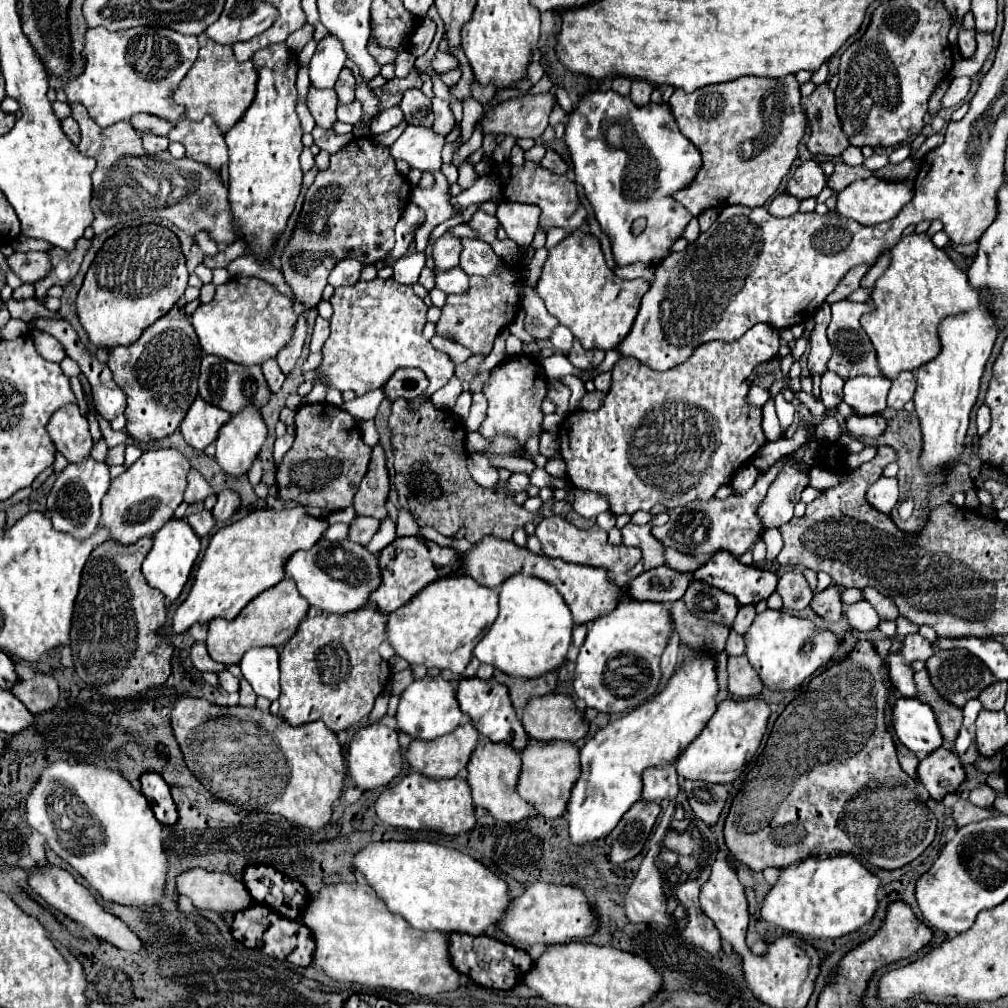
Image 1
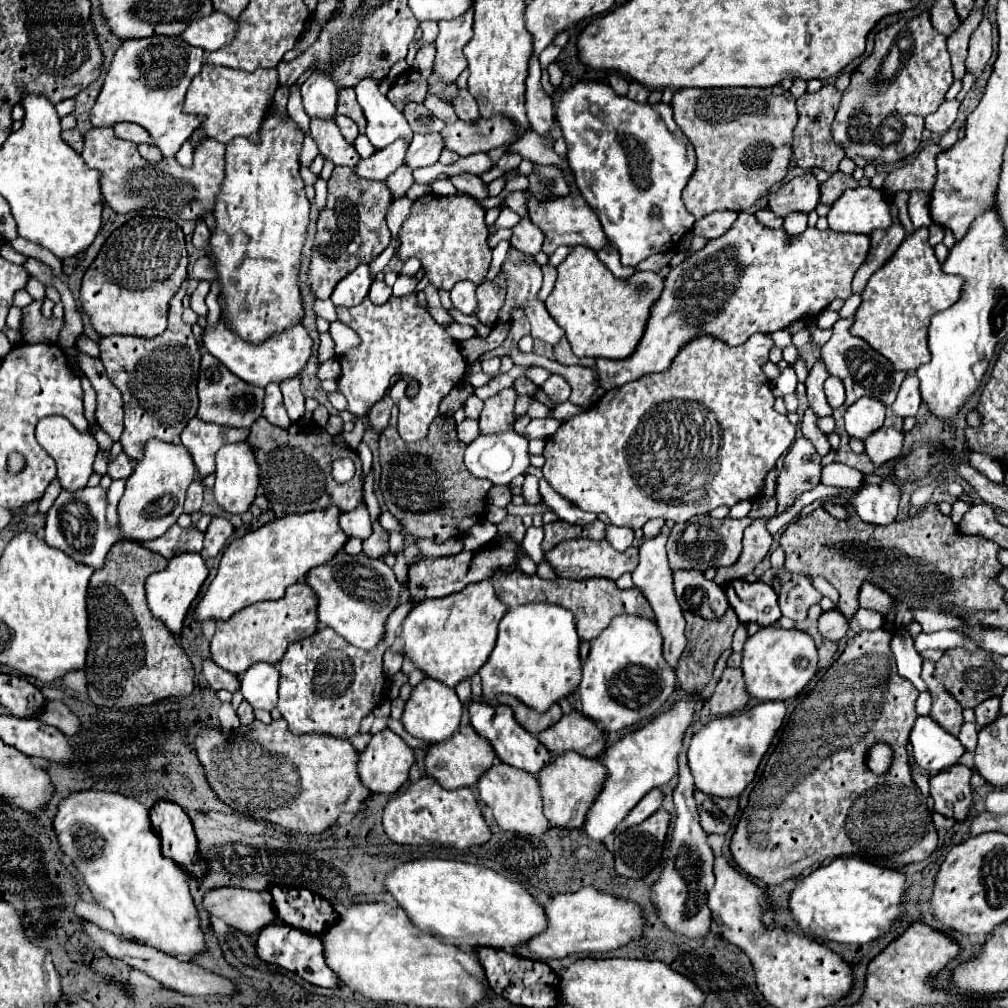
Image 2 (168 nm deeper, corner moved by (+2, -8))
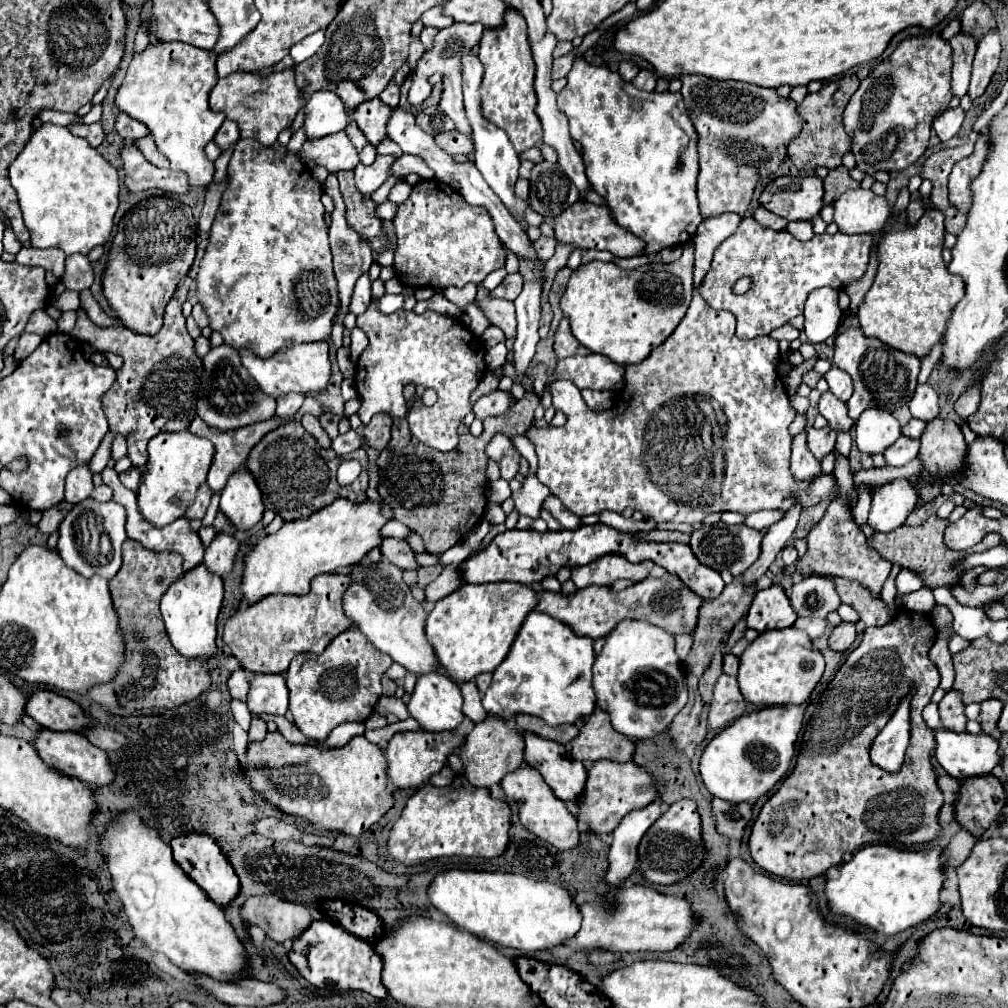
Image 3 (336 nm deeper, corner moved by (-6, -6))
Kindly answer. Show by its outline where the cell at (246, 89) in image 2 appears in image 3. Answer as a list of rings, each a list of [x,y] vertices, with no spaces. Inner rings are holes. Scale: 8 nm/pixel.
[[[289,68],[281,72],[271,72],[269,76],[239,70],[231,76],[217,80],[215,88],[209,94],[209,106],[211,110],[223,112],[227,120],[237,122],[241,138],[255,138],[261,144],[271,146],[277,140],[277,134],[293,122],[295,114],[301,108],[301,98],[293,70]]]

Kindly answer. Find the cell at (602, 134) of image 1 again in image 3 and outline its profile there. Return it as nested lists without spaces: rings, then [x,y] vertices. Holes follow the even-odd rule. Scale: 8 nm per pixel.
[[[577,58],[567,74],[567,86],[557,94],[557,104],[569,118],[571,138],[583,146],[585,174],[593,190],[605,198],[615,222],[645,242],[645,254],[687,244],[689,238],[695,236],[703,216],[695,194],[699,172],[697,132],[685,112],[683,96],[679,92],[639,92],[607,66],[591,66],[583,62],[583,58]]]

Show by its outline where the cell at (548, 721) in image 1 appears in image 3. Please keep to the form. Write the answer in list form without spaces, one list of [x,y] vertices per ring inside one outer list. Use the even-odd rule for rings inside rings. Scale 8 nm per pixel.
[[[595,710],[581,726],[579,736],[569,742],[571,756],[579,762],[595,762],[601,758],[627,762],[633,756],[633,740],[615,732],[607,712]]]

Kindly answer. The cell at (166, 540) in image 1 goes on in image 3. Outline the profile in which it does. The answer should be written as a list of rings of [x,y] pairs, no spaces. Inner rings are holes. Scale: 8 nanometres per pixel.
[[[197,564],[187,570],[175,584],[167,588],[161,598],[161,616],[169,634],[171,644],[179,654],[187,658],[209,658],[217,652],[215,634],[217,634],[217,616],[223,600],[223,580],[221,576],[207,570],[205,564]]]

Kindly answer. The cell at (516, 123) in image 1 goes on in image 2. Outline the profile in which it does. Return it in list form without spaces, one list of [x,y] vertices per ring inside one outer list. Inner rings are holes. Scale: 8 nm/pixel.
[[[493,116],[489,120],[477,120],[475,124],[465,124],[461,120],[447,124],[441,130],[445,148],[459,154],[459,156],[471,156],[477,152],[489,152],[493,148],[499,148],[507,142],[511,142],[517,132],[511,122],[503,116]]]

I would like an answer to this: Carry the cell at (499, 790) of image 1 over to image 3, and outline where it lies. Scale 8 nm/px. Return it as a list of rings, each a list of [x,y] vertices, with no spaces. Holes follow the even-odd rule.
[[[523,764],[517,770],[509,772],[503,780],[501,780],[501,788],[505,792],[505,800],[509,804],[515,804],[519,810],[519,822],[533,832],[535,836],[541,836],[543,840],[547,840],[549,844],[567,850],[567,848],[575,848],[579,842],[579,830],[577,830],[577,820],[573,816],[573,812],[567,808],[567,804],[563,800],[559,800],[551,788],[545,784],[545,780],[541,778],[541,774]]]

